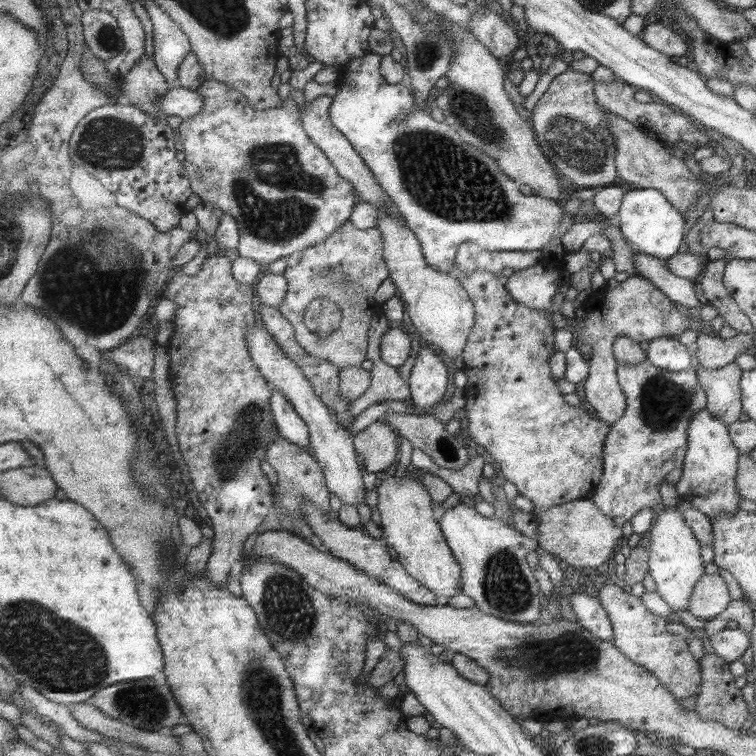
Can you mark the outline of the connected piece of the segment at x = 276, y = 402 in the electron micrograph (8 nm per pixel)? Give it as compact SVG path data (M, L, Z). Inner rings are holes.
M271 387L272 396L271 411L272 421L276 425L278 435L282 436L288 443L309 451L310 442L307 442L307 427L303 424L300 415L285 397Z

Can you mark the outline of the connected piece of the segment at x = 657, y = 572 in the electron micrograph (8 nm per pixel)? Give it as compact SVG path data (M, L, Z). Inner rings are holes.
M673 507L660 508L648 533L650 534L647 549L648 573L654 580L654 590L669 605L673 613L685 611L690 604L690 596L697 581L704 574L699 542L692 530L685 525L684 518Z

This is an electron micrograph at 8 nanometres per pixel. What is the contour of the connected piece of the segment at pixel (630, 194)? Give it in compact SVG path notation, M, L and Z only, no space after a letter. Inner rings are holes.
M631 189L623 193L618 213L614 219L622 238L635 250L658 259L667 260L675 255L683 239L684 217L676 207L657 189Z

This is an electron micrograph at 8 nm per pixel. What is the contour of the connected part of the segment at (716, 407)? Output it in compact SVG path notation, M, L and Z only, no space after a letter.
M693 360L697 384L705 393L705 409L726 425L742 413L738 380L742 371L732 362L723 368L703 368Z

